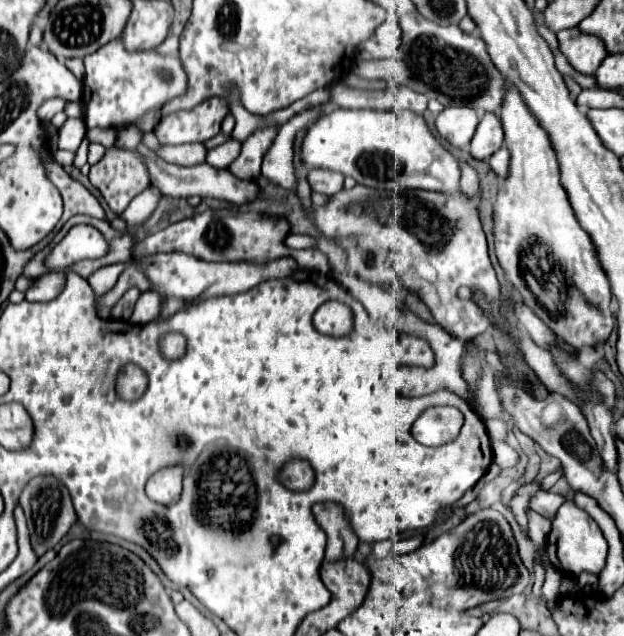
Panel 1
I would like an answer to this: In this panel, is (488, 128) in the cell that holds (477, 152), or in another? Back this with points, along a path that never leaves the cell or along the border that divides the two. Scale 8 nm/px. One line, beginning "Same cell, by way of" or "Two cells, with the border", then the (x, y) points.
Same cell, by way of (484, 140)

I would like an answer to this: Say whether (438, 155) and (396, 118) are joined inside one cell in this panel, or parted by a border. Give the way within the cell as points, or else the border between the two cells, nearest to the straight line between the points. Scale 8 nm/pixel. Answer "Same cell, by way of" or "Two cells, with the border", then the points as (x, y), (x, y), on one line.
Same cell, by way of (419, 137)

